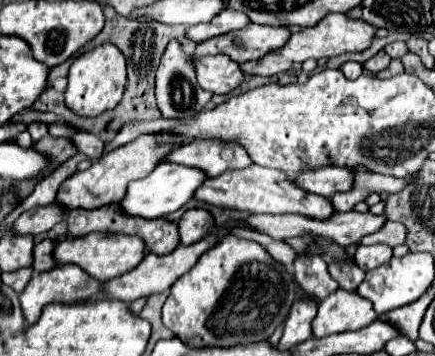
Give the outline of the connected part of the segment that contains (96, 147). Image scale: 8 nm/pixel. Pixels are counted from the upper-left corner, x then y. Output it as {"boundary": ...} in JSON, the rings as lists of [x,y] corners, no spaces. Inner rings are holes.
{"boundary":[[[77,132],[75,136],[71,136],[71,140],[75,142],[77,152],[89,158],[99,158],[103,154],[103,140],[91,132]]]}

